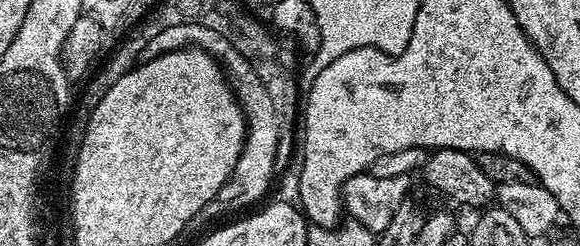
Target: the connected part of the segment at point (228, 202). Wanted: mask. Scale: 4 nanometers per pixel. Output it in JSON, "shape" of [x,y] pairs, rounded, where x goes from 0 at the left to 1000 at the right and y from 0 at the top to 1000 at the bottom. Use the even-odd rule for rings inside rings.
{"shape":[[[317,98],[284,118],[252,175],[240,236],[243,244],[269,240],[276,224],[309,207],[321,187],[341,191],[352,211],[371,224],[388,272],[391,329],[407,382],[407,402],[421,451],[422,496],[428,504],[426,541],[421,553],[419,614],[400,691],[400,720],[384,744],[383,768],[334,878],[329,919],[336,927],[390,858],[403,858],[438,821],[445,801],[457,793],[467,744],[471,756],[478,707],[476,638],[483,606],[486,504],[476,492],[464,382],[443,317],[431,256],[424,248],[417,215],[407,207],[393,175],[390,150],[369,134],[355,110],[345,110],[341,98]]]}

